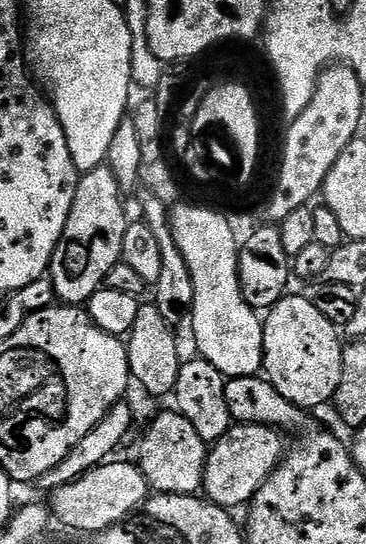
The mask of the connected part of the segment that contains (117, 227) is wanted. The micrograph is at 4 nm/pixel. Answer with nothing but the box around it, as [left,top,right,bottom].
[50,164,130,304]

